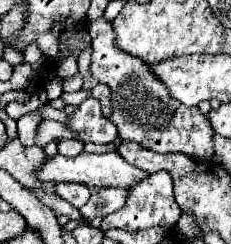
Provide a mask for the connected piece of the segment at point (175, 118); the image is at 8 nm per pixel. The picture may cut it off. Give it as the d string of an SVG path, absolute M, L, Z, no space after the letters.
M97 18L89 24L89 32L93 36L93 52L91 52L91 76L97 82L103 82L111 90L111 122L119 130L119 138L123 142L137 142L139 146L151 152L183 152L193 160L207 162L213 160L213 128L205 114L197 108L187 108L179 104L171 96L171 92L163 86L163 82L151 72L151 68L135 58L119 52L115 48L115 32L109 22Z

